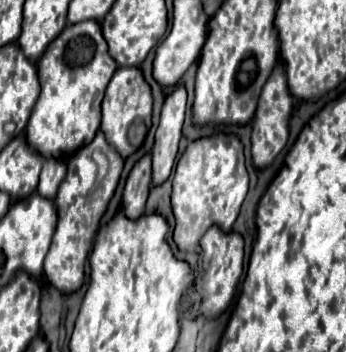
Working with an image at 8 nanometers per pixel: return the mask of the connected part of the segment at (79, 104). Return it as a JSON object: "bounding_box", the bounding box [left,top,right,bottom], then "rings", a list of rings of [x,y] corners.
{"bounding_box":[26,20,118,158],"rings":[[[96,20],[68,24],[36,64],[40,96],[26,126],[26,140],[44,158],[68,158],[84,142],[88,144],[100,128],[100,102],[118,64],[108,54]]]}

